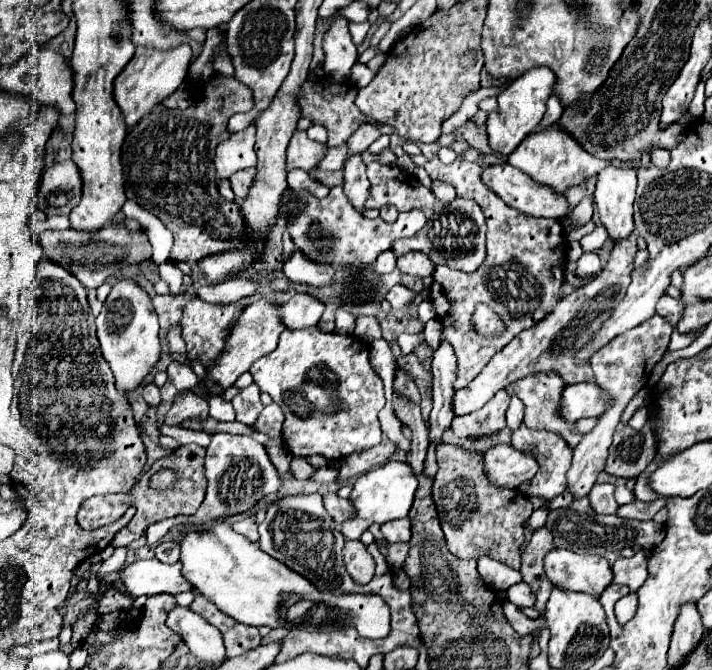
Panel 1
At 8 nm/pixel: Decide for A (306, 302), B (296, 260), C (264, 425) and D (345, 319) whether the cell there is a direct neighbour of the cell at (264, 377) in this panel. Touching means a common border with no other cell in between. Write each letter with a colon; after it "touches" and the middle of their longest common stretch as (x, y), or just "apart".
A: touches (301, 328)
B: apart
C: touches (283, 415)
D: touches (342, 333)

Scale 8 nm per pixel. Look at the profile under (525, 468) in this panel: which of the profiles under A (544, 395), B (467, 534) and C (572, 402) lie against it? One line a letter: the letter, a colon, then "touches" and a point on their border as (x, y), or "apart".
A: apart
B: touches (490, 479)
C: apart

